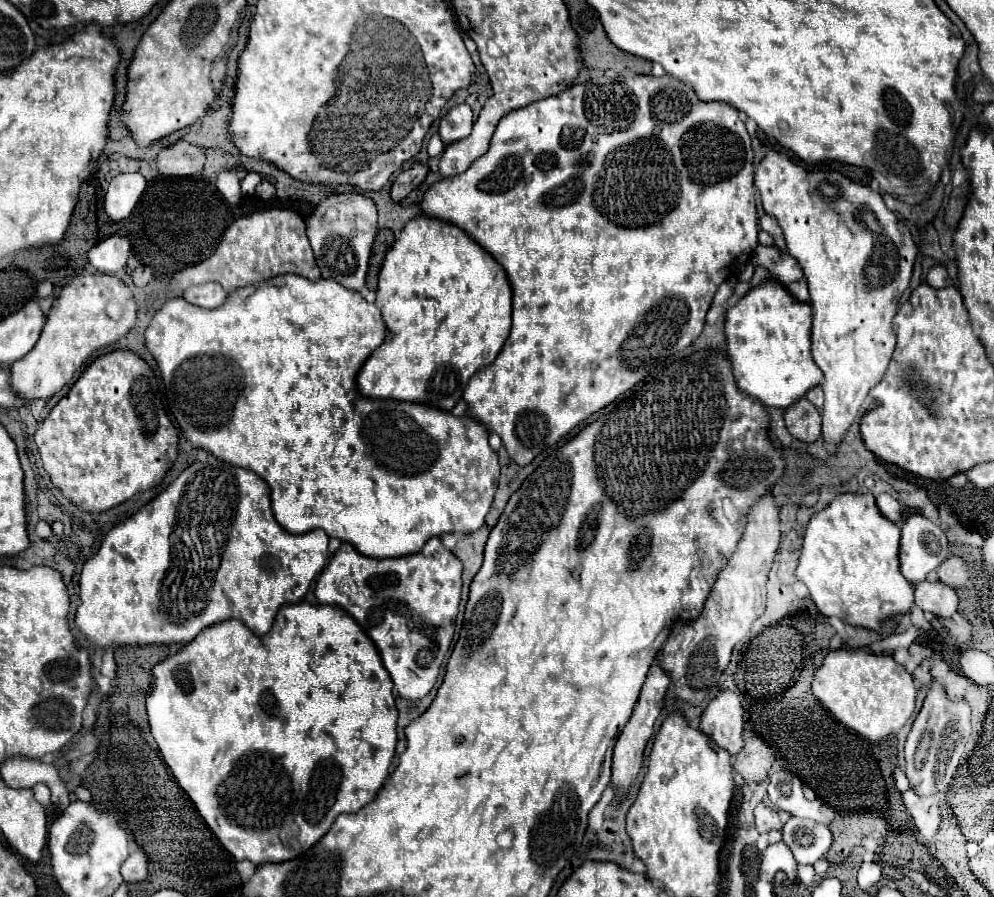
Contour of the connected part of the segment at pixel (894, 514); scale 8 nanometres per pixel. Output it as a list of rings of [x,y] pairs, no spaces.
[[[880,494],[880,496],[876,498],[876,504],[878,504],[880,512],[882,512],[888,520],[900,522],[900,504],[898,504],[898,500],[896,500],[894,496],[890,496],[890,494]]]

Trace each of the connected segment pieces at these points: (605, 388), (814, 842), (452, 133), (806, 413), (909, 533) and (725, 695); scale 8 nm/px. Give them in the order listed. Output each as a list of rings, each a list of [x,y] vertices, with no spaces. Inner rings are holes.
[[[618,76],[618,78],[606,78],[604,82],[594,82],[594,78],[592,78],[592,80],[584,82],[584,84],[574,84],[574,86],[566,88],[564,92],[560,92],[560,94],[556,94],[556,96],[542,98],[542,100],[536,100],[536,102],[524,106],[524,108],[518,108],[518,110],[508,112],[508,114],[498,122],[496,132],[494,132],[494,136],[492,136],[492,140],[490,140],[490,148],[488,148],[486,154],[482,154],[478,160],[474,160],[474,164],[472,164],[466,172],[462,172],[462,174],[458,174],[458,176],[452,176],[452,178],[442,178],[440,182],[432,184],[432,186],[426,190],[422,202],[420,202],[420,212],[422,212],[424,216],[438,218],[438,220],[444,220],[444,222],[448,222],[448,224],[454,224],[454,226],[462,228],[462,230],[464,230],[470,238],[474,238],[474,242],[478,242],[500,266],[504,266],[504,272],[506,272],[506,276],[508,276],[508,280],[510,280],[510,286],[512,286],[512,330],[510,330],[510,336],[506,338],[506,342],[504,342],[500,354],[496,356],[496,360],[494,360],[490,366],[482,368],[478,374],[474,374],[474,376],[470,378],[470,382],[468,382],[468,386],[466,386],[462,398],[464,398],[464,402],[466,402],[466,406],[468,406],[468,414],[470,414],[474,420],[478,420],[488,432],[494,432],[494,434],[498,434],[498,436],[502,438],[508,456],[510,456],[518,466],[528,466],[540,452],[544,452],[546,448],[554,446],[560,438],[564,438],[566,434],[570,434],[572,428],[574,428],[576,424],[580,424],[582,420],[590,418],[594,412],[598,412],[598,410],[602,410],[604,406],[608,406],[610,402],[614,402],[620,394],[624,394],[624,392],[628,392],[630,388],[634,388],[638,382],[642,382],[646,376],[650,376],[650,374],[654,372],[654,368],[660,366],[666,358],[670,358],[670,356],[682,352],[684,348],[688,348],[688,346],[700,336],[702,326],[704,326],[704,316],[706,316],[706,312],[708,312],[708,308],[710,308],[710,302],[712,302],[712,298],[714,298],[718,286],[720,286],[726,278],[734,276],[736,270],[738,270],[744,262],[750,260],[752,250],[758,246],[756,196],[754,196],[754,184],[752,184],[752,182],[754,182],[752,146],[750,146],[750,136],[748,136],[748,132],[746,132],[746,126],[744,126],[744,122],[742,122],[740,116],[738,116],[738,110],[734,110],[732,106],[728,106],[728,104],[724,104],[724,102],[700,102],[700,100],[694,96],[694,92],[692,92],[690,88],[686,88],[686,86],[682,86],[682,92],[680,92],[678,80],[672,78],[672,76],[662,76],[662,78],[654,78],[654,76],[620,78],[620,76]]]
[[[790,818],[784,824],[782,836],[798,864],[814,864],[826,856],[832,844],[830,828],[816,822],[798,822],[798,818]]]
[[[458,104],[446,112],[440,120],[438,134],[444,144],[452,144],[456,140],[462,140],[472,130],[472,108],[468,104]]]
[[[800,398],[794,402],[794,406],[788,406],[784,410],[784,422],[788,432],[802,442],[814,442],[820,436],[822,416],[818,408],[806,398]]]
[[[912,514],[902,524],[900,572],[910,584],[926,580],[926,574],[946,558],[948,540],[944,532],[922,514]]]
[[[722,690],[704,710],[700,730],[706,732],[718,746],[734,754],[734,734],[742,734],[744,708],[742,694]]]

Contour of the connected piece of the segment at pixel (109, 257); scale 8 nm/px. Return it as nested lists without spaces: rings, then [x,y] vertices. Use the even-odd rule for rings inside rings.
[[[110,236],[94,244],[88,252],[88,262],[104,274],[116,274],[126,266],[130,254],[130,242],[124,236]]]

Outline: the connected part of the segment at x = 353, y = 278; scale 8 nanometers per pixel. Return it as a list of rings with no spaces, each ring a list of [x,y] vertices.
[[[330,194],[306,220],[308,240],[312,244],[322,278],[332,278],[344,288],[360,292],[366,282],[370,248],[376,236],[376,204],[364,194]]]

